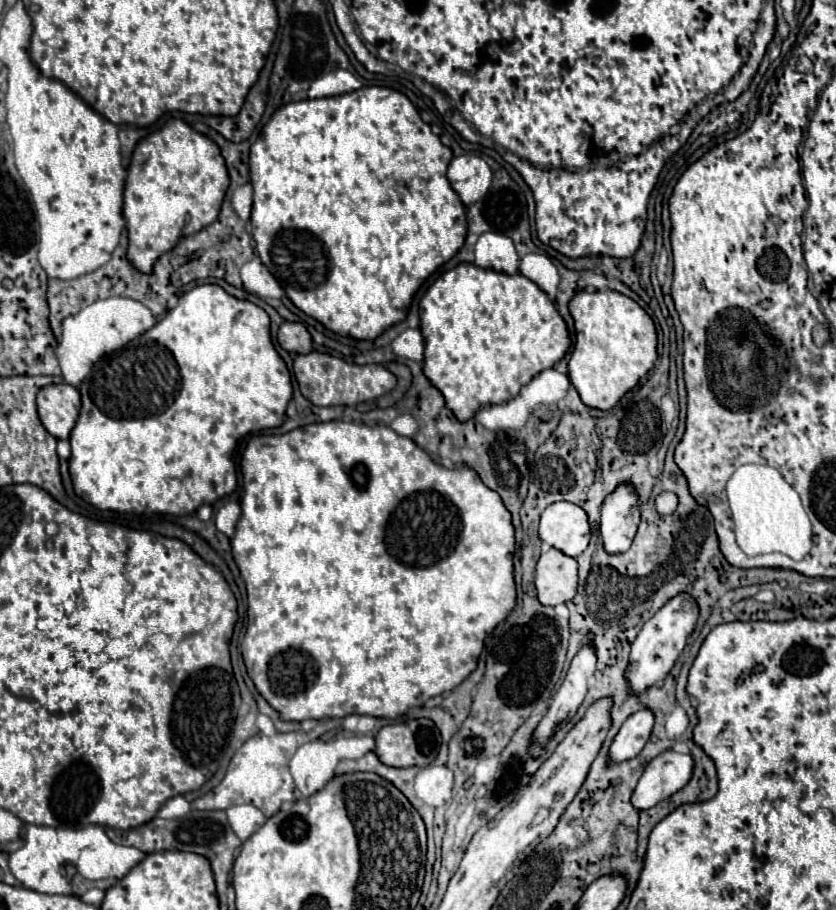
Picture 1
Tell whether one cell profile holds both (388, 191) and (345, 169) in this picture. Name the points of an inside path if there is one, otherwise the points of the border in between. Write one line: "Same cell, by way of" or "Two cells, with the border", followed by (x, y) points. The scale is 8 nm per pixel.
Same cell, by way of (362, 180)

